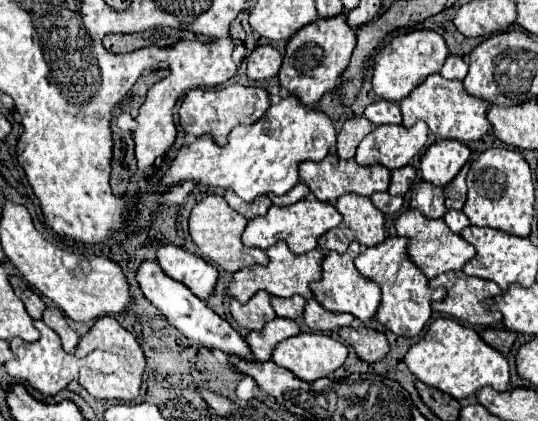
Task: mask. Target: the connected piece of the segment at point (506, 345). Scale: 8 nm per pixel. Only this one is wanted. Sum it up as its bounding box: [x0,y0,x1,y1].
[405,317,517,401]

